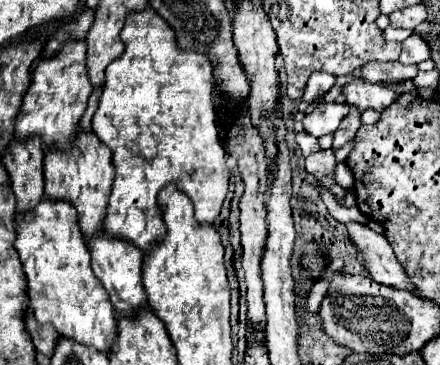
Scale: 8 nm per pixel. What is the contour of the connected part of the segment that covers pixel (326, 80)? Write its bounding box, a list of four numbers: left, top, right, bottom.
[302,72,336,102]

